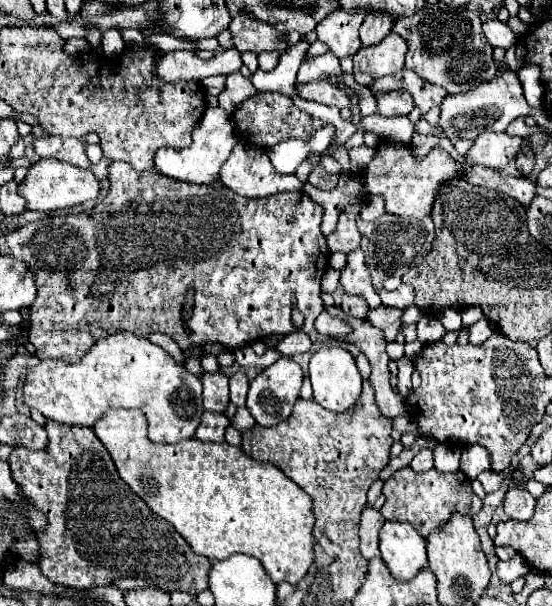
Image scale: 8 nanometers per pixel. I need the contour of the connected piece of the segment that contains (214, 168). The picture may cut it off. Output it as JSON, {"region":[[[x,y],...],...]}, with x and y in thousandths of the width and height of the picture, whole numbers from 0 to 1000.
{"region":[[[375,178],[371,191],[364,191],[364,205],[350,215],[350,238],[342,244],[292,244],[281,254],[281,277],[310,294],[346,300],[346,304],[386,304],[397,297],[400,274],[415,261],[422,241],[429,238],[426,211],[418,191],[404,178]]]}

